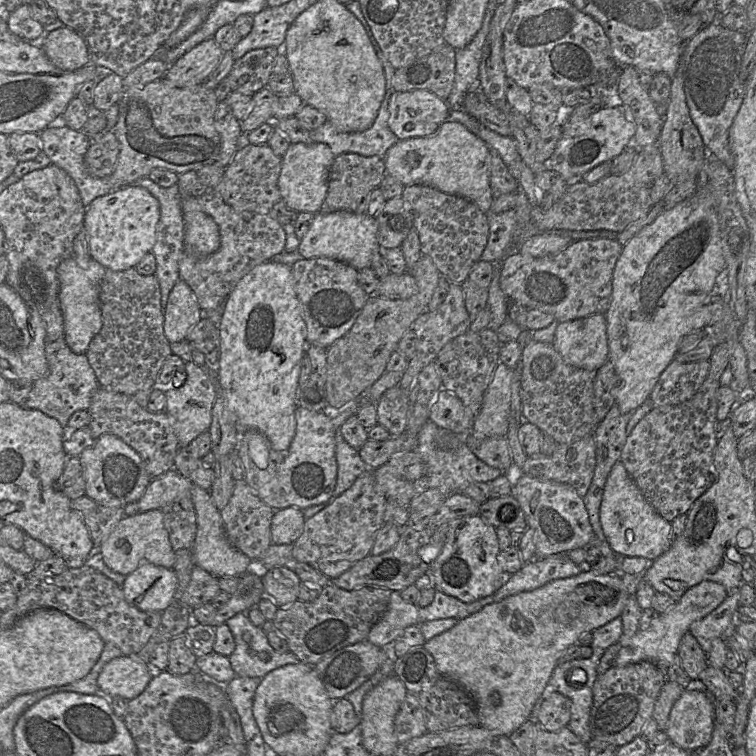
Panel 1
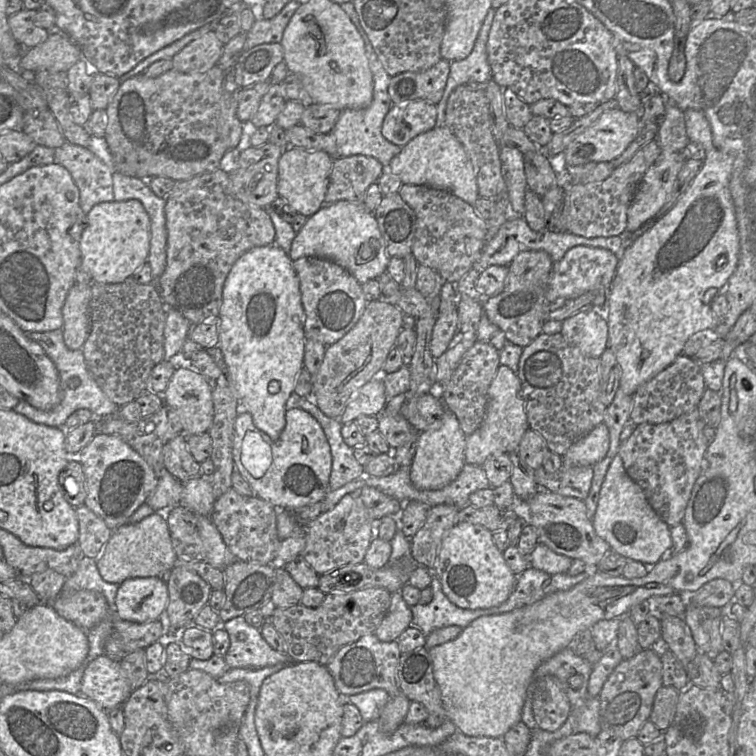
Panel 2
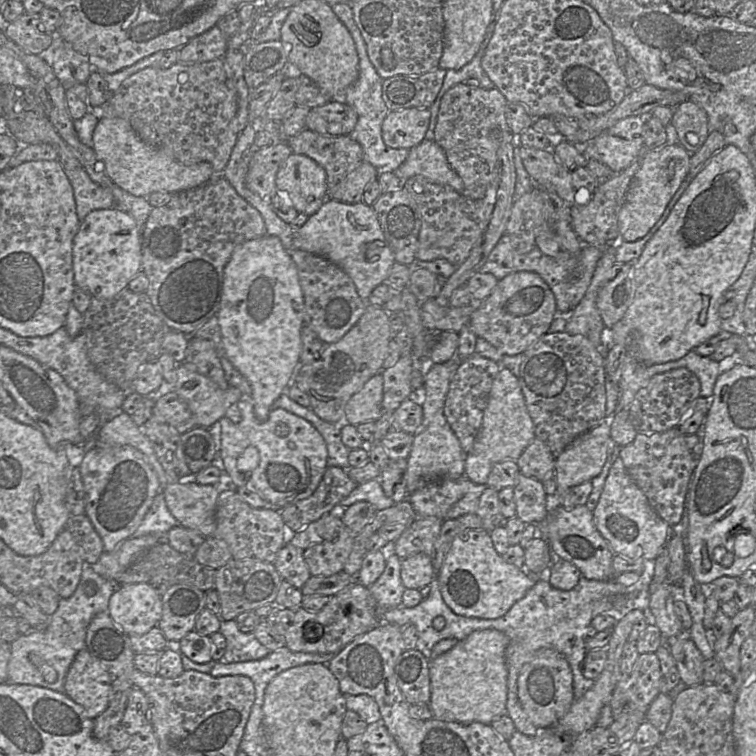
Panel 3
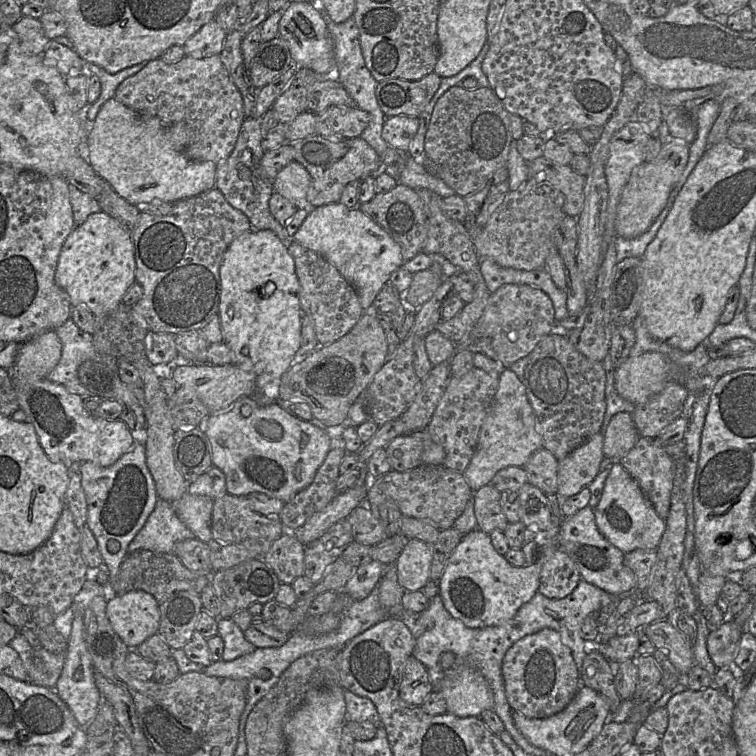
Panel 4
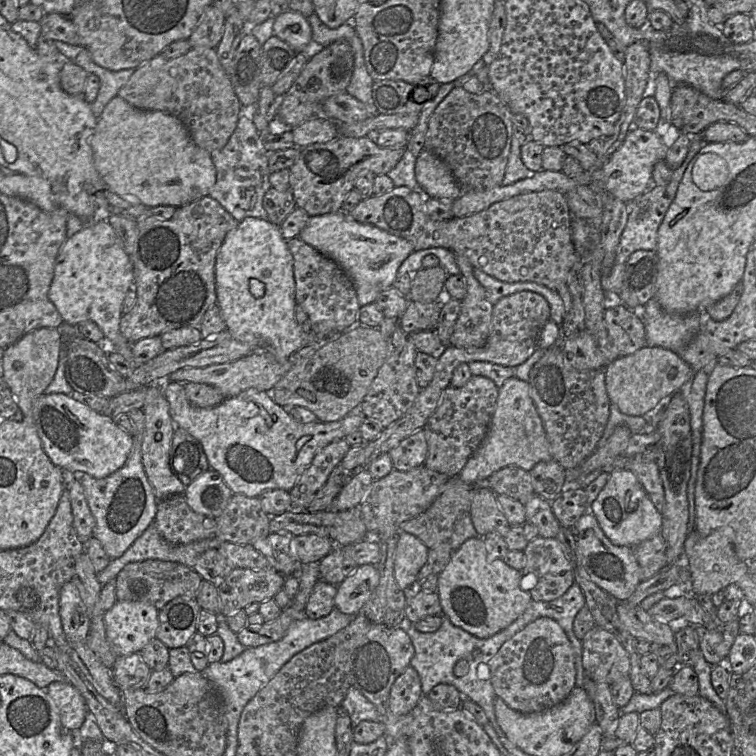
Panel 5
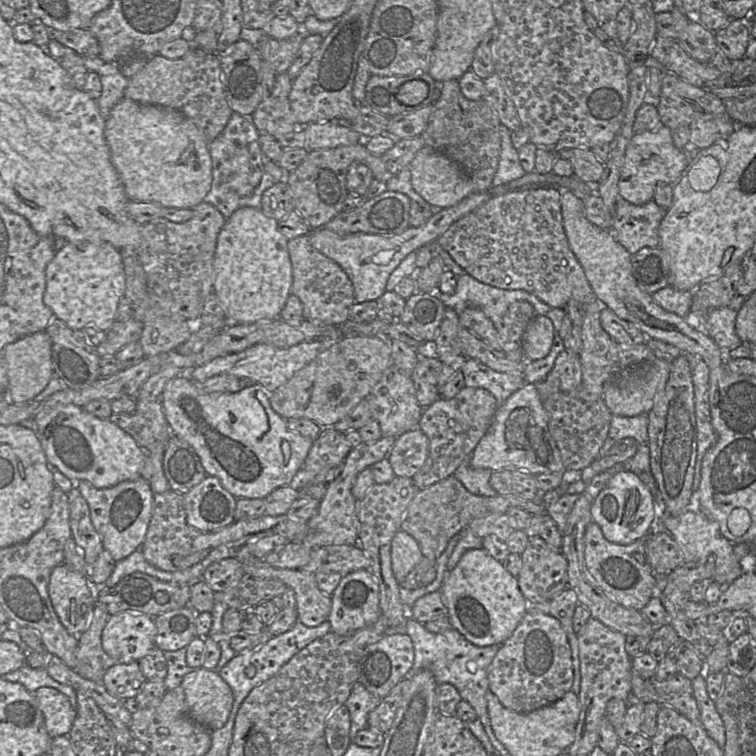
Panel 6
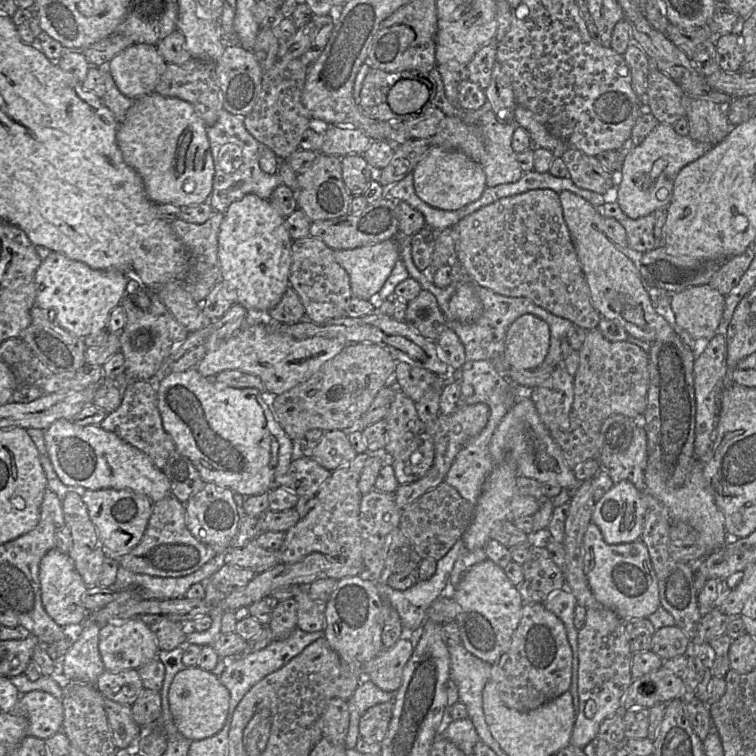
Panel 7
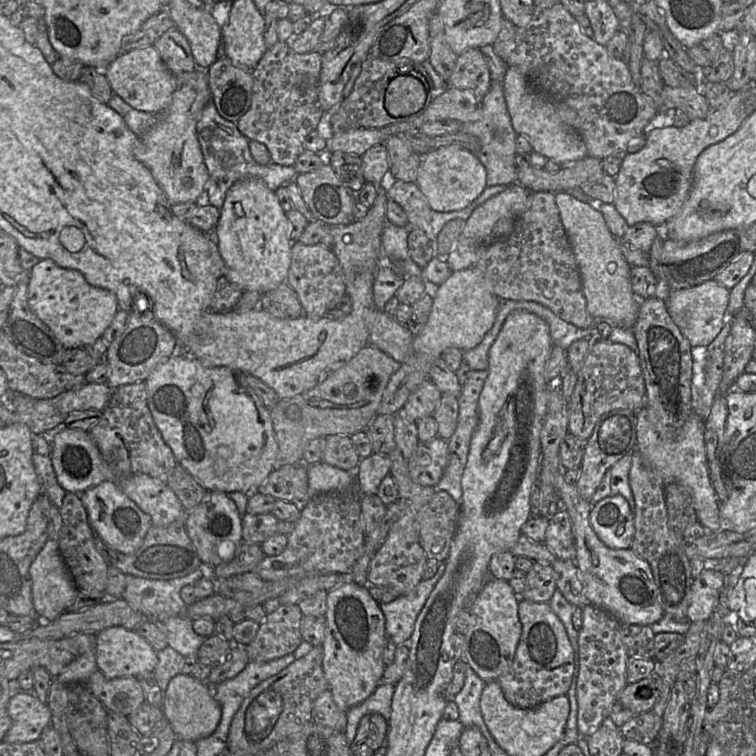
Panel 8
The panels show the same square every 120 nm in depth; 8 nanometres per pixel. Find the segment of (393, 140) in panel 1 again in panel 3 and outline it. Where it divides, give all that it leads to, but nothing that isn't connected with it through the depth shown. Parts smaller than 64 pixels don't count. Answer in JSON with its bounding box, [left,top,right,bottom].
[331,3,409,172]

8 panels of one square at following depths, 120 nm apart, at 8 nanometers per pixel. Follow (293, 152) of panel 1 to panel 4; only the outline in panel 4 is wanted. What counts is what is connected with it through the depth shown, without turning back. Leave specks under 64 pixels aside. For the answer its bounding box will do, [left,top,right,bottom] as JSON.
[273,160,311,208]

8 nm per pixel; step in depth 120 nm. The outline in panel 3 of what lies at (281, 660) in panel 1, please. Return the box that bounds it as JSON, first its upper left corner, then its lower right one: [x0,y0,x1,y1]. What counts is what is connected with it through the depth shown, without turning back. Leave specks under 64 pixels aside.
[219,620,271,663]

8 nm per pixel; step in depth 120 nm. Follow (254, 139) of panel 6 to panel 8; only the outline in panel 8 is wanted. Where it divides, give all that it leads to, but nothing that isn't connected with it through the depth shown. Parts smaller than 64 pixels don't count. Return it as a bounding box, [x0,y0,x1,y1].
[196,99,298,210]

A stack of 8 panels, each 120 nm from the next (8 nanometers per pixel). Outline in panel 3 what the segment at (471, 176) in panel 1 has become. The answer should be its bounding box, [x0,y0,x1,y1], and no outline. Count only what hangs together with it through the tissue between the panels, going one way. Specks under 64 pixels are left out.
[394,140,464,195]

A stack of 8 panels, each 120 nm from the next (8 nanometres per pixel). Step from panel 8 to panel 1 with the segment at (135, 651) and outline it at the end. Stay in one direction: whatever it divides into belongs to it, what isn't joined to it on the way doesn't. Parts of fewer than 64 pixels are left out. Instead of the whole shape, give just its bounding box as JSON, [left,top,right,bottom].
[122,562,177,612]

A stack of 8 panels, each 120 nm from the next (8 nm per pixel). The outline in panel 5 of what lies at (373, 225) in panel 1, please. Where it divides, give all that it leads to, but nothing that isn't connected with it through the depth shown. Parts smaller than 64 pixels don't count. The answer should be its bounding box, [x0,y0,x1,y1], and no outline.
[298,211,414,306]

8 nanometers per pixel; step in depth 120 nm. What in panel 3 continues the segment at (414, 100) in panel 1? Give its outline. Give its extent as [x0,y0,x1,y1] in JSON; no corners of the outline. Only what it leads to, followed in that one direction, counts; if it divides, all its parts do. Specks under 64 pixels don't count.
[382,108,431,149]

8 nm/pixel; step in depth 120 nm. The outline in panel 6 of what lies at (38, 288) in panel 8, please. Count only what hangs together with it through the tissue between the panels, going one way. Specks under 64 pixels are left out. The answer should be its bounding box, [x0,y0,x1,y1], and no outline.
[43,242,126,332]

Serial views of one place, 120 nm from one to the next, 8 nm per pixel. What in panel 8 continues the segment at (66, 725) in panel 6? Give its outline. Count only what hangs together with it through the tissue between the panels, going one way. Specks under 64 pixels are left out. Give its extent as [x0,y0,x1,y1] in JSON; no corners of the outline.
[3,691,51,743]

